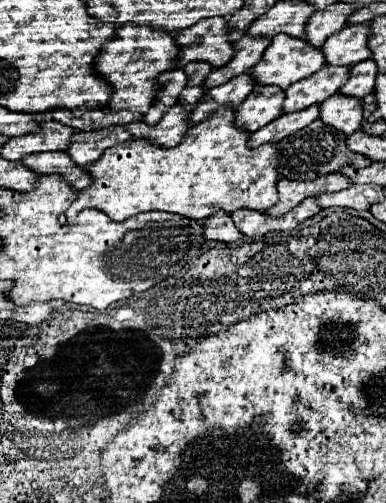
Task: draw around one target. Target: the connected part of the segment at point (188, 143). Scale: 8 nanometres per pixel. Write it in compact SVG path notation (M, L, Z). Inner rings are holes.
M218 106L218 110L210 118L190 128L190 134L186 134L186 138L174 148L164 148L156 142L142 140L142 138L116 144L108 148L100 160L96 160L90 166L84 166L92 174L94 182L86 190L78 192L78 198L62 214L60 222L64 224L74 222L76 214L86 208L98 208L116 222L122 222L126 218L132 218L140 212L150 212L150 210L174 212L194 220L204 220L212 216L216 210L224 210L228 214L240 208L266 212L270 206L278 202L278 194L276 194L278 148L272 142L262 144L258 148L250 148L248 138L250 138L250 132L236 126L236 110L232 106Z

